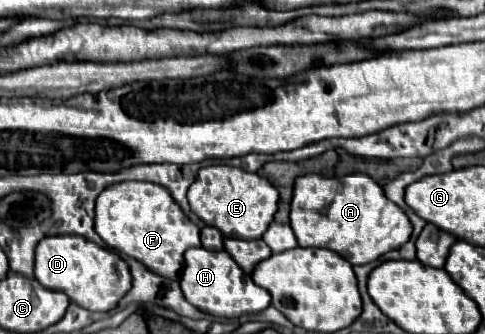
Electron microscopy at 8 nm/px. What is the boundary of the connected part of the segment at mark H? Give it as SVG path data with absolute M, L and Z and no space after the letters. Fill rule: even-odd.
M188 248L184 252L184 270L180 276L180 286L182 286L186 300L192 306L204 310L210 316L218 316L218 318L238 318L242 314L256 314L256 312L262 312L264 308L270 306L270 292L256 286L246 272L240 272L240 266L224 250L210 252L206 248Z

